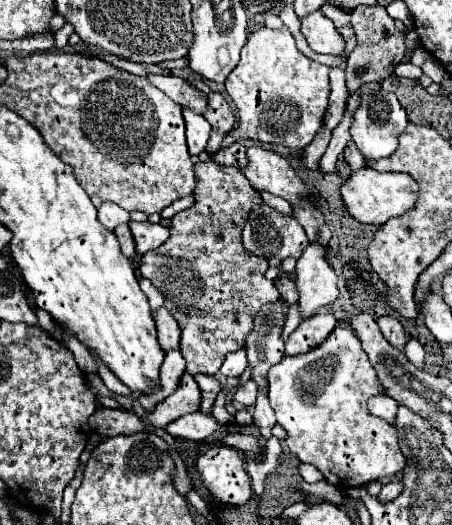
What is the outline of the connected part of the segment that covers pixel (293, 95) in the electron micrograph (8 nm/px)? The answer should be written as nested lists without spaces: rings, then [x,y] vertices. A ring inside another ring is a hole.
[[[287,27],[253,31],[241,51],[241,63],[225,81],[227,95],[233,99],[239,113],[239,127],[243,139],[261,141],[269,147],[283,145],[289,149],[303,149],[313,141],[329,97],[329,67],[305,57],[293,43]]]

